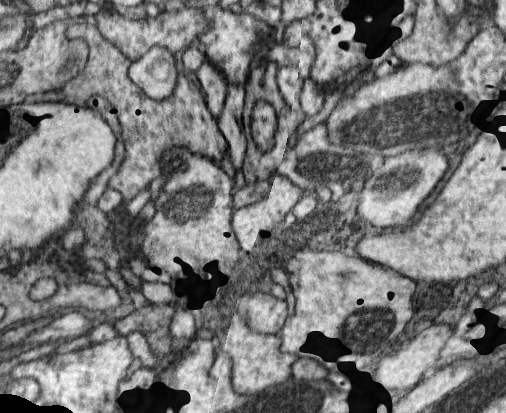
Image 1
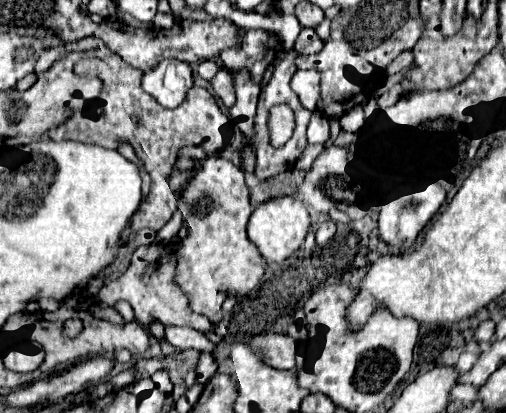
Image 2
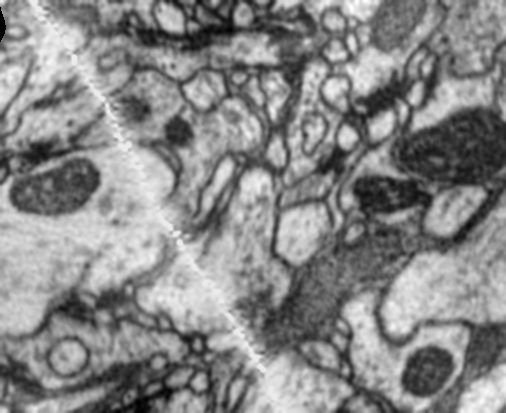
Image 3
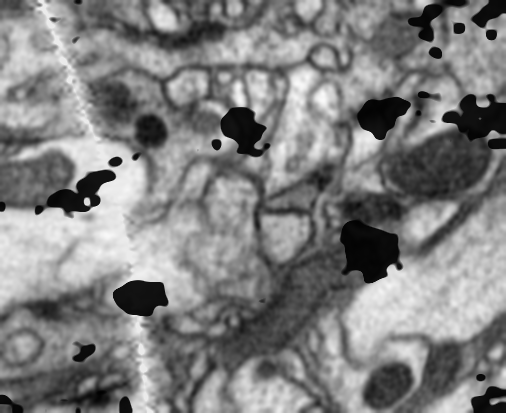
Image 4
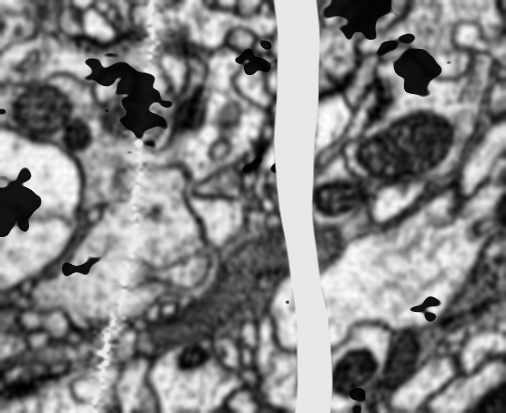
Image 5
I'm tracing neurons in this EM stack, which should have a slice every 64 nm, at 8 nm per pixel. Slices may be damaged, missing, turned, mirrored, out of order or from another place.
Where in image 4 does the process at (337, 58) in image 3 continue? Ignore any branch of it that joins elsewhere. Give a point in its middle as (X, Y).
(324, 57)

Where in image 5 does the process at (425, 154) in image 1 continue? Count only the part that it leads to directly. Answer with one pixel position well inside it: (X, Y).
(391, 202)

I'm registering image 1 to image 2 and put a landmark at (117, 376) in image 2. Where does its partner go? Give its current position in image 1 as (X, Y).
(84, 335)

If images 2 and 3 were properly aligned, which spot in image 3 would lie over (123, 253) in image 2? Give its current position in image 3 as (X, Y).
(157, 254)

